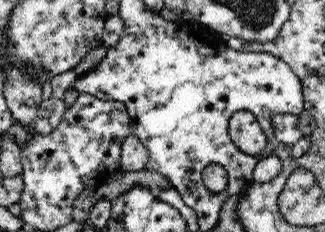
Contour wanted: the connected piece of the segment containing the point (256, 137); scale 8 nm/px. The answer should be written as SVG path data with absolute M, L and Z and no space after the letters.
M247 110L236 111L229 121L229 136L241 152L255 156L267 148L268 140L257 118Z

